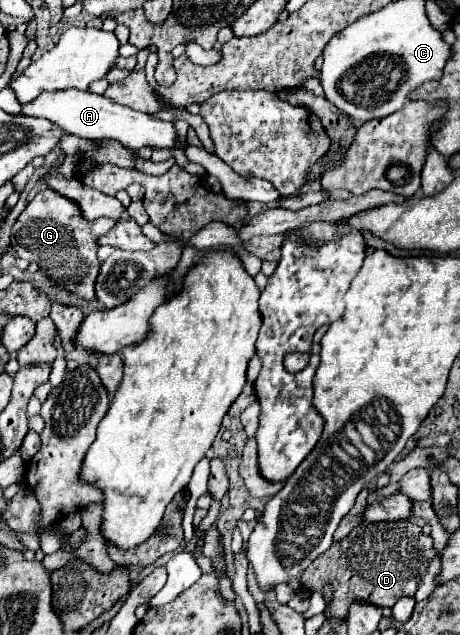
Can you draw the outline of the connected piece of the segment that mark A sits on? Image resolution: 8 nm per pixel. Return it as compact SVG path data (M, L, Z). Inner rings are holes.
M74 89L42 91L42 95L38 95L38 99L34 99L34 103L22 105L22 115L44 117L44 119L56 123L58 127L62 127L64 131L78 135L78 137L116 139L124 147L132 147L136 151L144 145L158 147L158 149L162 149L162 147L174 149L174 141L176 141L176 131L174 131L172 123L152 119L150 115L138 113L130 107L116 105L114 101L106 99L104 95L96 95L90 91L74 91Z

